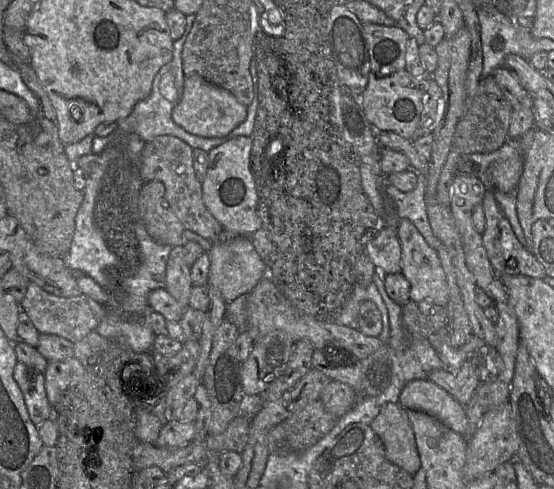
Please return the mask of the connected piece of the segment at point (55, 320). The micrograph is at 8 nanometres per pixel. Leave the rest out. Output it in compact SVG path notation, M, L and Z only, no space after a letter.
M33 282L29 283L20 306L39 333L58 334L72 343L82 341L89 333L95 331L108 314L104 305L83 293L75 297L60 297L47 292Z

